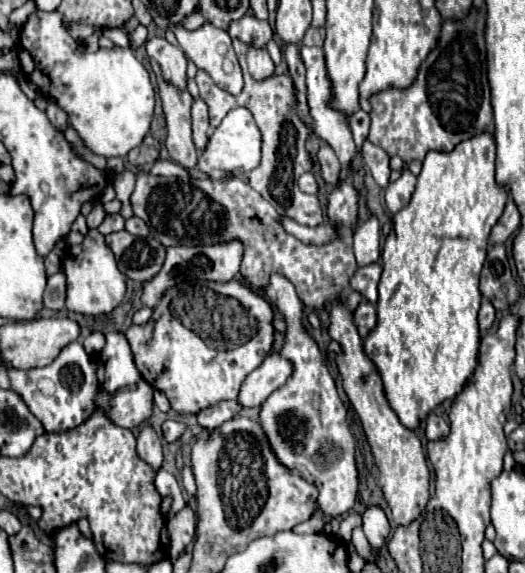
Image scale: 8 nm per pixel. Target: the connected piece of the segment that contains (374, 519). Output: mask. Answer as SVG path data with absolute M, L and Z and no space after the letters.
M368 508L362 514L362 530L372 548L382 548L390 536L390 524L380 508Z

